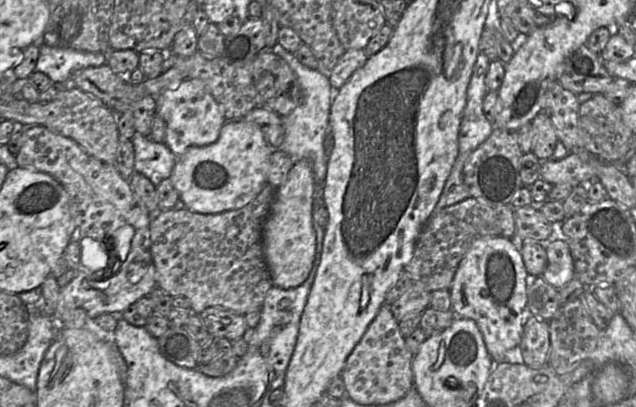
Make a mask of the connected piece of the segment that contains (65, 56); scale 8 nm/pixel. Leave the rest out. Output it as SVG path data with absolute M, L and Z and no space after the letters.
M43 45L35 71L46 74L53 82L57 83L70 80L78 70L104 64L107 64L106 54L102 52L88 52Z

